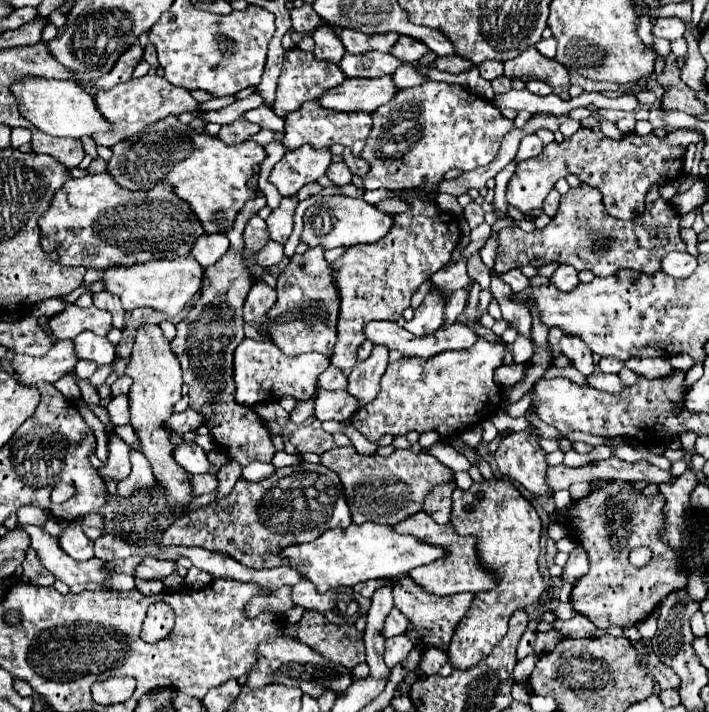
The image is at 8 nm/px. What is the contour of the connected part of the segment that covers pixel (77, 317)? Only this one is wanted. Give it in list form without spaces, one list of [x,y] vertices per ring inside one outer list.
[[[69,304],[59,316],[53,316],[49,320],[49,326],[51,334],[59,340],[73,340],[81,330],[99,330],[101,336],[107,336],[111,330],[111,316],[107,310],[99,310],[95,306],[79,308],[75,304]]]

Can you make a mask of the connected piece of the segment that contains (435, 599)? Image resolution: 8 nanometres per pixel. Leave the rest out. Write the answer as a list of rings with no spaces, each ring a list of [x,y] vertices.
[[[401,576],[395,580],[395,586],[393,586],[393,598],[395,598],[395,606],[407,614],[407,618],[411,620],[411,624],[415,626],[417,630],[417,640],[415,640],[415,648],[413,652],[409,654],[409,658],[405,658],[403,662],[399,662],[395,668],[391,668],[391,682],[387,682],[385,690],[389,694],[393,694],[395,686],[405,678],[405,672],[407,674],[419,674],[419,666],[421,666],[421,660],[423,660],[423,654],[427,648],[435,646],[435,648],[441,648],[441,650],[447,650],[449,648],[449,642],[451,642],[451,636],[457,628],[457,624],[461,622],[461,618],[465,616],[465,612],[469,610],[471,602],[473,602],[473,596],[471,592],[465,592],[465,594],[453,594],[453,596],[437,596],[437,594],[431,594],[427,590],[423,590],[413,578],[409,576]]]

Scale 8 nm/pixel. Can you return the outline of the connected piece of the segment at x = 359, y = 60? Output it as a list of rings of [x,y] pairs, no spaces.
[[[365,52],[365,54],[349,54],[339,62],[339,68],[349,78],[377,78],[385,74],[393,74],[401,66],[401,62],[393,54],[381,54],[381,52]]]

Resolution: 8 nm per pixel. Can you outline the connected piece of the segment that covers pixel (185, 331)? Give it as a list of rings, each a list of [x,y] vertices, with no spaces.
[[[261,194],[261,198],[247,202],[241,208],[233,228],[225,232],[225,236],[231,242],[231,248],[223,254],[223,258],[217,264],[207,268],[201,298],[193,304],[191,312],[177,324],[177,336],[171,342],[171,348],[183,368],[183,380],[189,386],[189,406],[205,416],[207,426],[211,428],[217,444],[241,466],[247,466],[254,461],[270,463],[277,452],[271,434],[265,428],[265,422],[251,408],[241,406],[233,398],[233,350],[245,338],[241,312],[251,288],[251,274],[243,260],[243,230],[249,218],[253,218],[263,206],[265,196]]]

